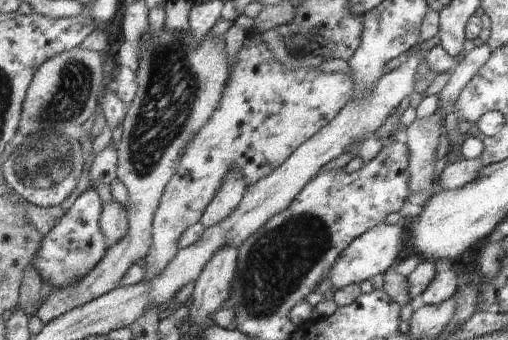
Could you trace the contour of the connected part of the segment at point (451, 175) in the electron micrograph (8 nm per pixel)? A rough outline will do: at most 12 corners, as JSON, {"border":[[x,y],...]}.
{"border":[[459,158],[438,174],[442,189],[459,189],[479,176],[482,162]]}

